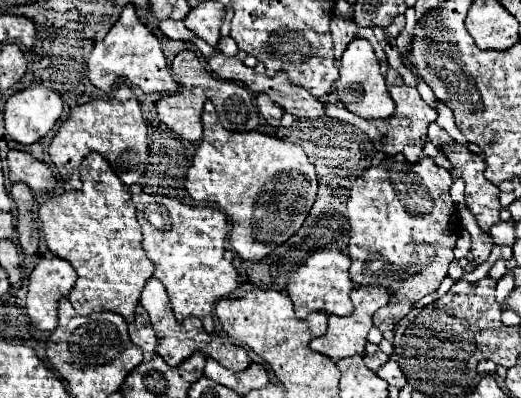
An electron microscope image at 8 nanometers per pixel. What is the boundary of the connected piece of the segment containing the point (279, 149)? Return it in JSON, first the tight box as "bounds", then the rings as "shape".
{"bounds":[185,102,317,260],"shape":[[[207,102],[203,110],[203,140],[193,156],[191,168],[187,170],[185,190],[195,200],[219,204],[223,214],[231,220],[229,242],[233,250],[245,260],[261,260],[277,244],[287,242],[305,222],[317,196],[317,174],[315,166],[309,162],[307,154],[299,144],[291,144],[281,138],[261,134],[257,130],[241,134],[229,132],[219,124],[217,114],[211,108],[211,102]]]}

